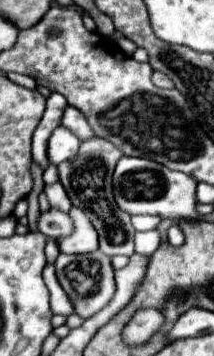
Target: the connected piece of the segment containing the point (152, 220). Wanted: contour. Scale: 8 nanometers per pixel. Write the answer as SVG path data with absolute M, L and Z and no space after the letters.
M135 215L133 217L133 227L137 231L149 231L149 229L157 229L157 225L161 223L161 219L157 215Z

